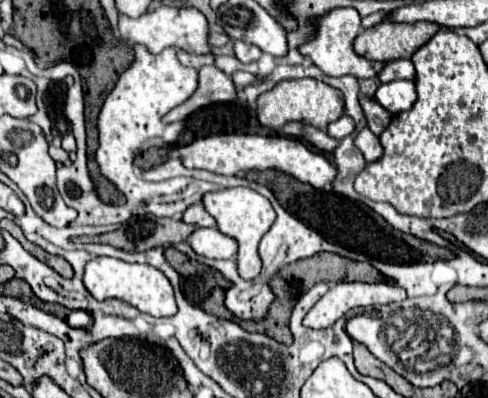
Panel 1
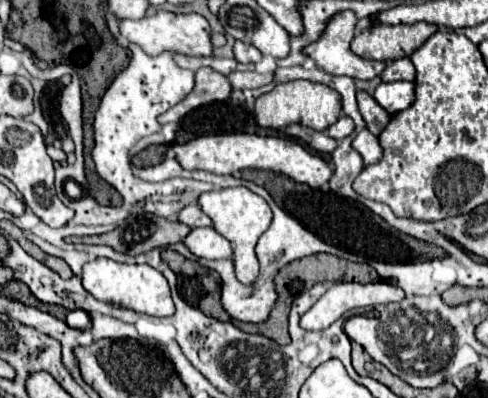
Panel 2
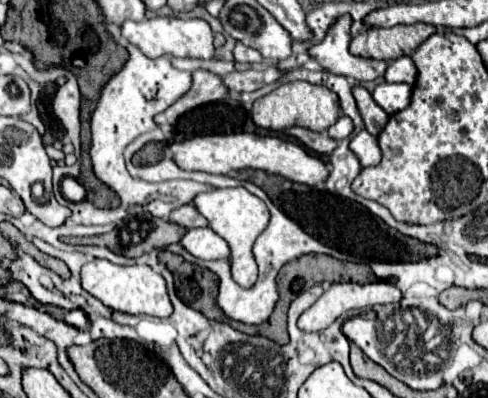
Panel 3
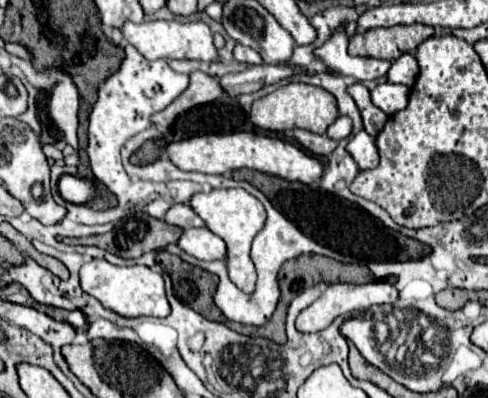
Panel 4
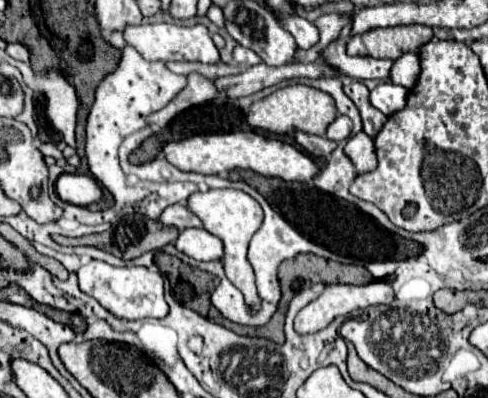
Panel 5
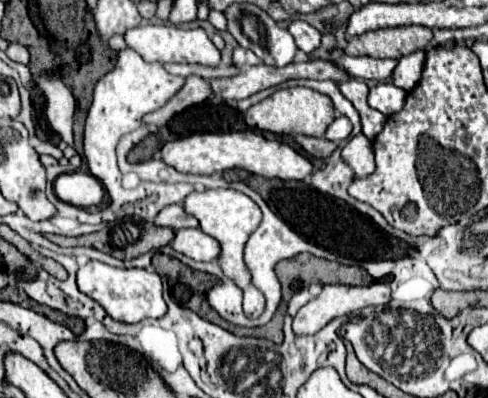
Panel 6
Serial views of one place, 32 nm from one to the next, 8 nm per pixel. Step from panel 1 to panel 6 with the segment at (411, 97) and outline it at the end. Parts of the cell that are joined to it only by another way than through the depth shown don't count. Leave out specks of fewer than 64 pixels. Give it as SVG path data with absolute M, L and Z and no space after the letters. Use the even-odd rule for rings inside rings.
M386 82L376 84L368 94L368 104L386 116L400 112L400 108L404 106L404 100L406 100L406 92L402 88L396 88L394 84L386 84Z

